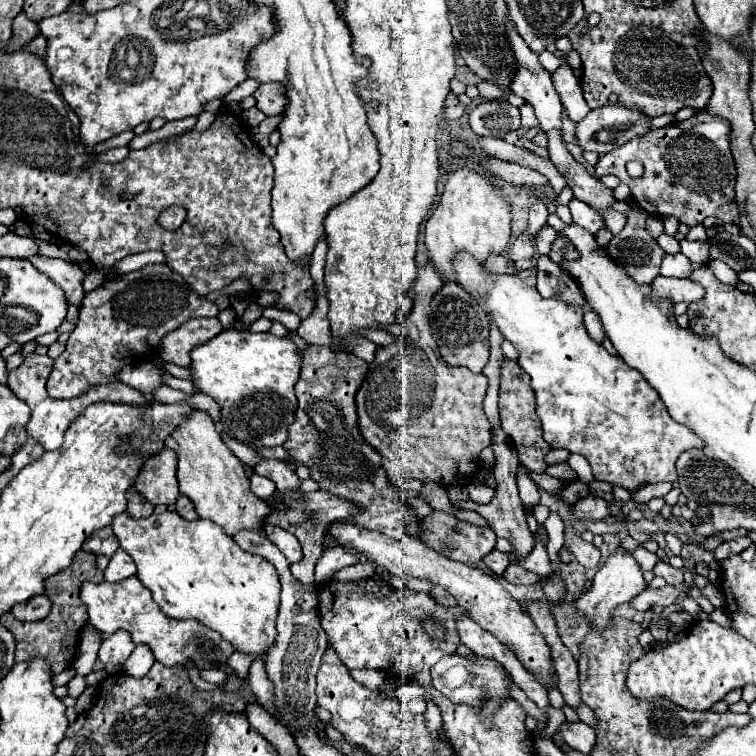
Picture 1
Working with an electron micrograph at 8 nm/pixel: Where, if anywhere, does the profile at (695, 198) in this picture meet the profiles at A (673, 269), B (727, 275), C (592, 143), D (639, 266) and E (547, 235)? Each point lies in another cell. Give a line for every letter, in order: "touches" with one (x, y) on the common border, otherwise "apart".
A: apart
B: apart
C: touches (624, 142)
D: touches (642, 208)
E: apart

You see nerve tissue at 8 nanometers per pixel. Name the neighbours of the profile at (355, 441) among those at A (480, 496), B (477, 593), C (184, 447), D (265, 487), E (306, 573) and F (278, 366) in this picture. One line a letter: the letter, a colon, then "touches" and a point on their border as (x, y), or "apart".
A: apart
B: touches (376, 530)
C: apart
D: apart
E: touches (345, 500)
F: touches (296, 398)

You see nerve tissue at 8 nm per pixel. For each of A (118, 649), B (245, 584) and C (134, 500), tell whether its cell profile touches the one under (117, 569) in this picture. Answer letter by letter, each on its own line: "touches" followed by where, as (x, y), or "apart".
A: apart
B: touches (131, 558)
C: apart

